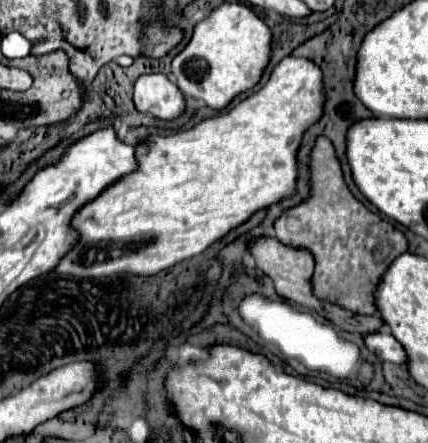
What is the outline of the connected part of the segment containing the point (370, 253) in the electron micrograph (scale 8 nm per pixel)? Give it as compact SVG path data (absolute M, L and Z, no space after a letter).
M319 136L315 140L309 154L309 168L309 196L297 206L285 208L273 222L277 240L289 246L305 246L313 252L315 272L311 276L311 288L319 300L355 314L375 314L373 290L393 258L407 250L405 236L391 222L373 214L351 196L327 138Z

